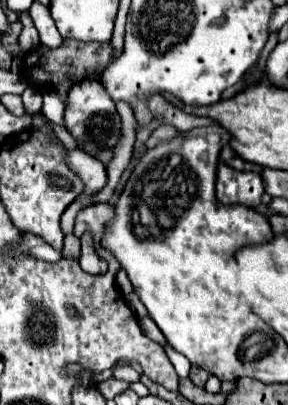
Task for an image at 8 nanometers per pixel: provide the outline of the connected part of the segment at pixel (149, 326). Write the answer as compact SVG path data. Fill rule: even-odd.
M140 317L138 319L138 323L140 323L140 327L142 327L142 331L144 331L144 335L148 335L148 337L152 337L154 341L158 341L160 345L164 345L164 335L162 335L162 331L158 329L158 325L150 319L150 317Z

